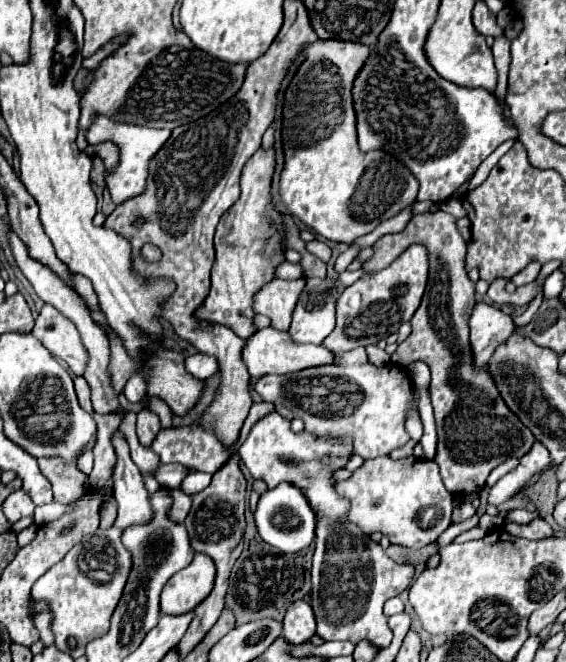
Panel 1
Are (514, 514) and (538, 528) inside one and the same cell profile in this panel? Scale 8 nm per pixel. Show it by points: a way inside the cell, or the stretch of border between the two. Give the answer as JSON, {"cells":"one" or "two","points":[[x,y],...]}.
{"cells":"two","points":[[505,521],[512,521],[516,524],[529,524],[537,515]]}

